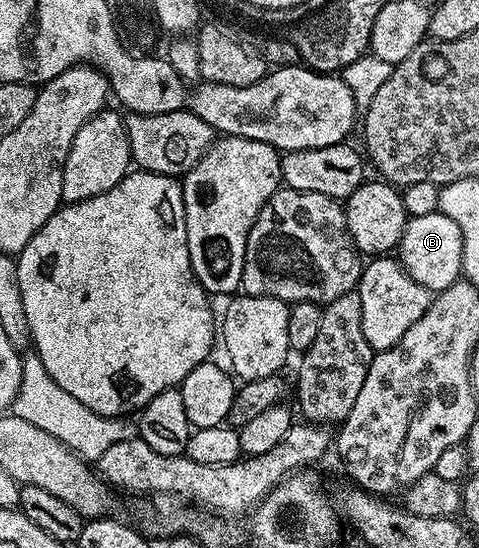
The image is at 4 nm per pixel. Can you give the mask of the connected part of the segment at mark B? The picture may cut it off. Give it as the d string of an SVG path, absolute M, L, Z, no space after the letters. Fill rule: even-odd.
M436 211L407 219L402 240L396 249L396 259L412 279L420 282L420 286L427 288L431 294L437 294L455 284L463 275L463 251L460 226L456 226L456 222L443 212Z

